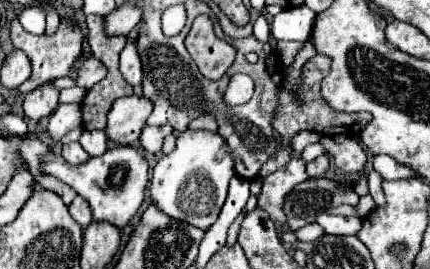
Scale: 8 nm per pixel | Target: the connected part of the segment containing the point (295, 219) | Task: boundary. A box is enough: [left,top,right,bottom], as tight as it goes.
[284,177,358,231]

